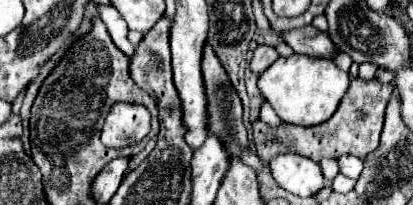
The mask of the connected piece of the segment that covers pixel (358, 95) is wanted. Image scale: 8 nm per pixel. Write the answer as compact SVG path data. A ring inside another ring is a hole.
M377 76L373 80L355 78L351 80L351 86L343 96L337 112L325 124L317 124L313 128L297 128L293 124L281 124L279 128L271 128L259 120L253 124L257 154L265 156L265 160L271 160L271 156L277 156L281 152L301 154L311 160L321 160L325 156L339 158L341 154L353 154L363 160L379 144L385 106L389 102L391 92L393 92L393 86L389 82L379 82Z

